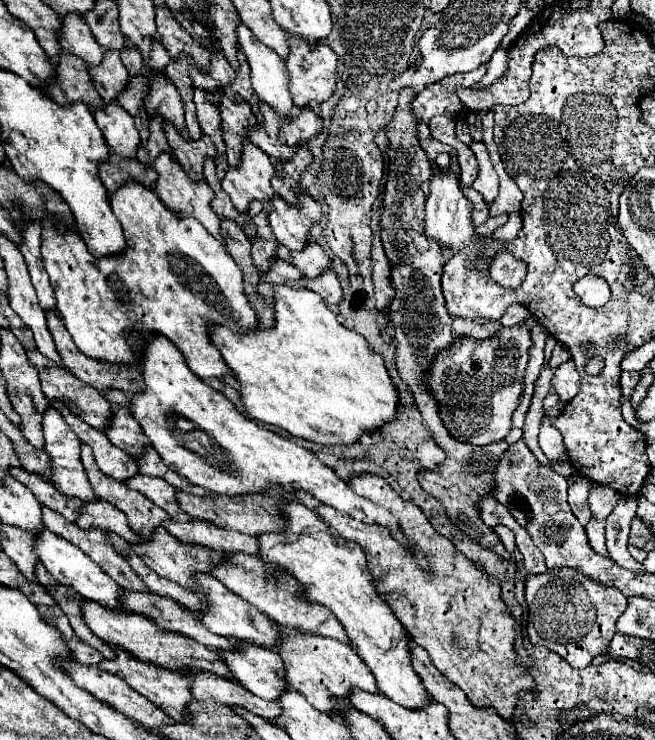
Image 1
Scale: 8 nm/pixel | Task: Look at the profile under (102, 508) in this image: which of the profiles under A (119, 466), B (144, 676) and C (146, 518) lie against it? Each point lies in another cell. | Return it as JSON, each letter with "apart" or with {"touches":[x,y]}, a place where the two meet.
{"A":"apart","B":"apart","C":{"touches":[121,511]}}

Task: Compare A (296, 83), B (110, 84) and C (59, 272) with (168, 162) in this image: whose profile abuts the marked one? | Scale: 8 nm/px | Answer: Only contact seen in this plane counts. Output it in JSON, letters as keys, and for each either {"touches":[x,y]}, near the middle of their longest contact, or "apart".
{"A":"apart","B":"apart","C":{"touches":[185,216]}}

